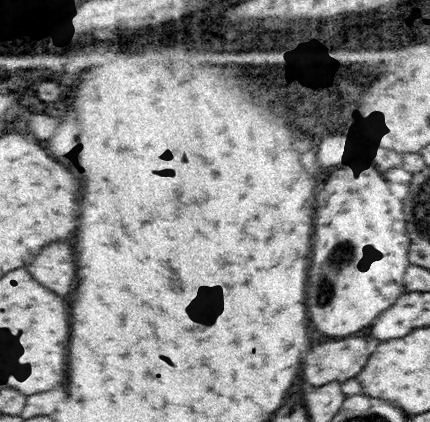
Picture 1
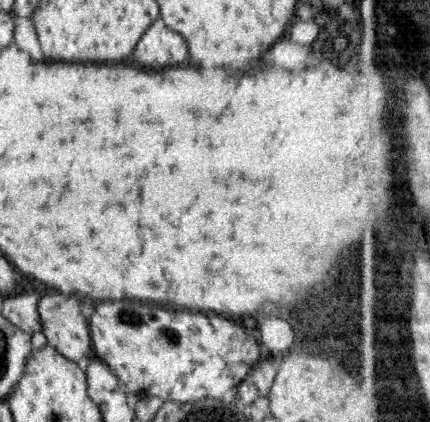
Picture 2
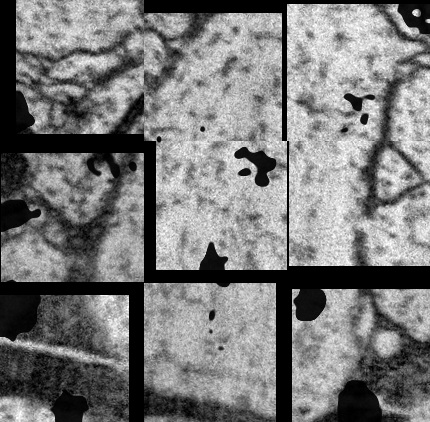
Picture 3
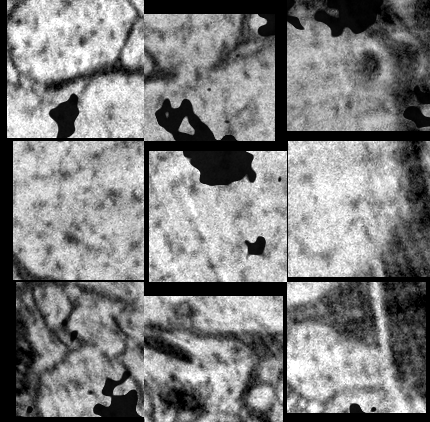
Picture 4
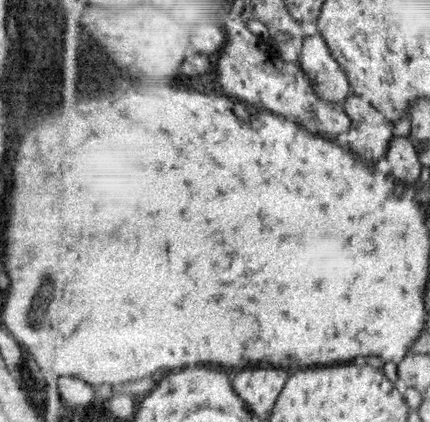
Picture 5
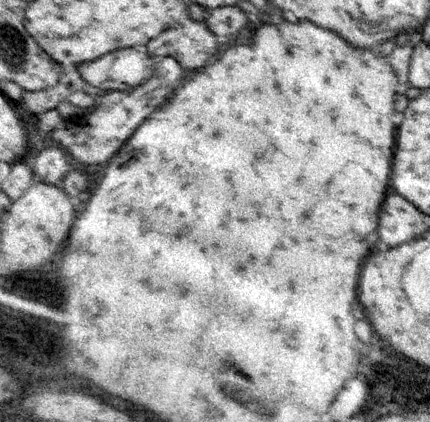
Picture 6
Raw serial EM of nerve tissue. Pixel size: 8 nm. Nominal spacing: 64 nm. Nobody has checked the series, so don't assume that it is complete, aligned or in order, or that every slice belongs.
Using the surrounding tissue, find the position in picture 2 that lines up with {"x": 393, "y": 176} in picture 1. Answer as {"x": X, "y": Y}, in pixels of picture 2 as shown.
{"x": 247, "y": 389}

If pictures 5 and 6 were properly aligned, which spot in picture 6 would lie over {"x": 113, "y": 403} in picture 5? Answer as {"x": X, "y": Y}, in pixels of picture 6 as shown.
{"x": 369, "y": 364}

